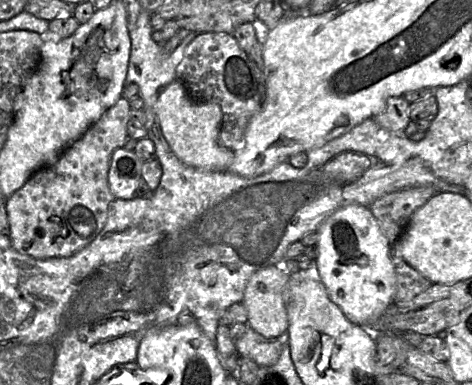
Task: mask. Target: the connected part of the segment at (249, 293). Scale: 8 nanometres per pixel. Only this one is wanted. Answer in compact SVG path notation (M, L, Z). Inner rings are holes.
M271 265L257 270L248 280L242 301L247 309L247 325L264 337L280 338L287 333L288 316L284 289L290 274L281 265Z

